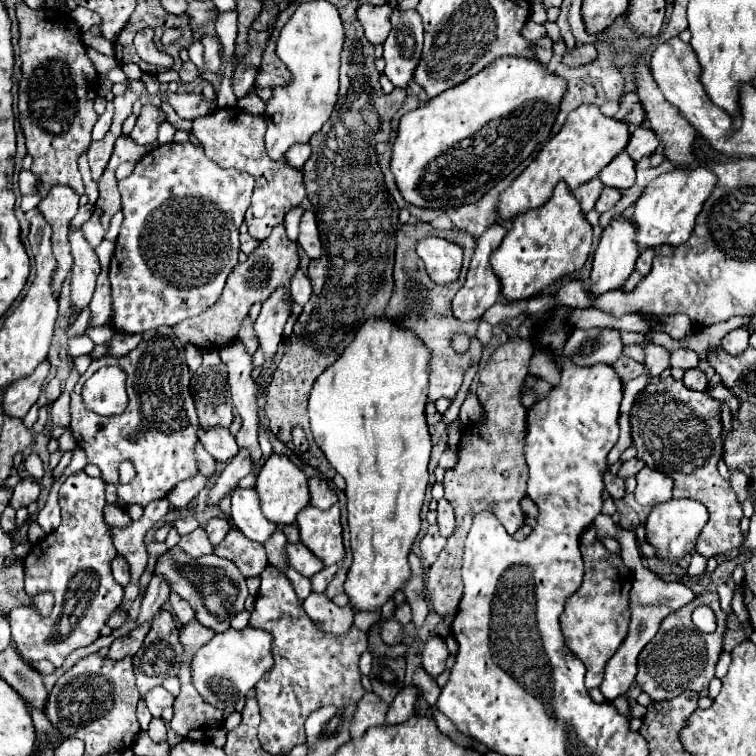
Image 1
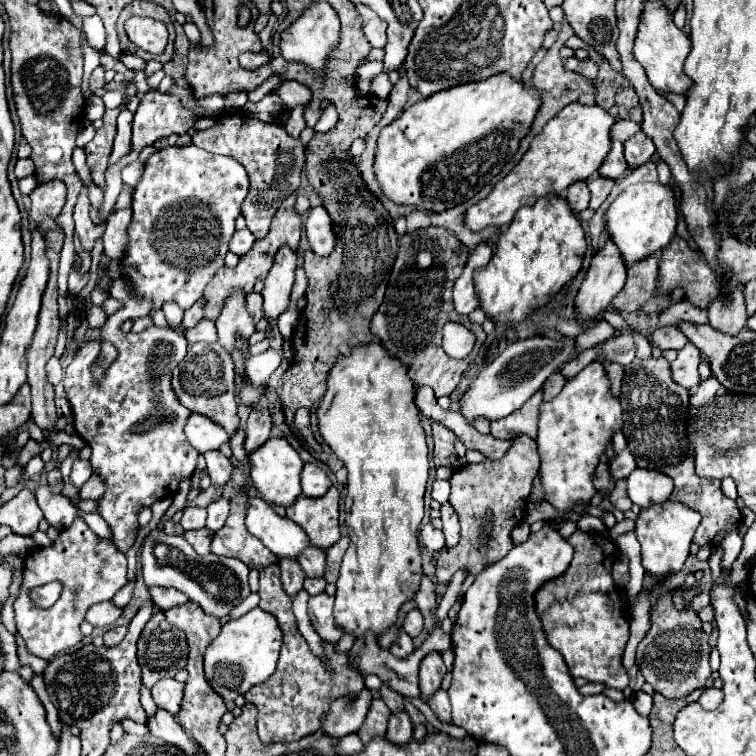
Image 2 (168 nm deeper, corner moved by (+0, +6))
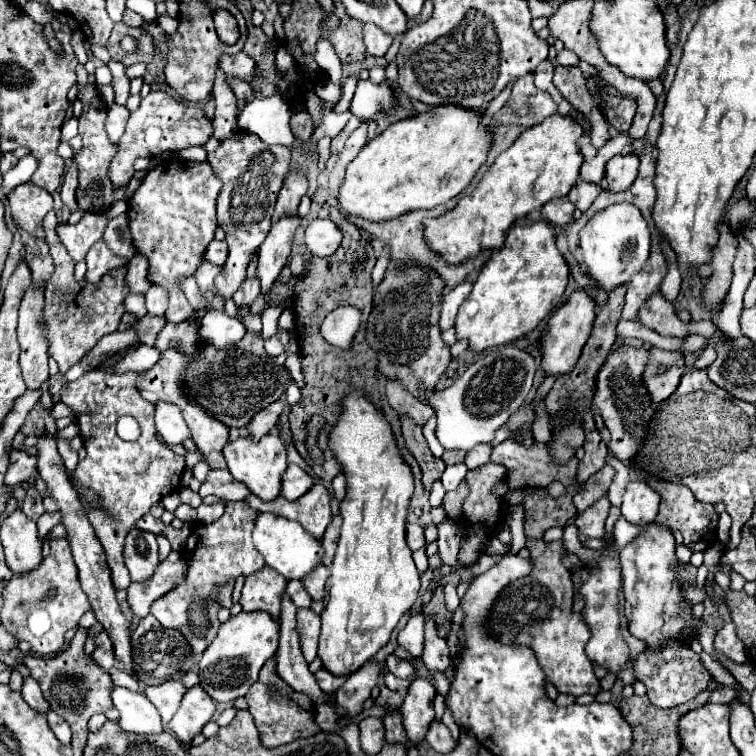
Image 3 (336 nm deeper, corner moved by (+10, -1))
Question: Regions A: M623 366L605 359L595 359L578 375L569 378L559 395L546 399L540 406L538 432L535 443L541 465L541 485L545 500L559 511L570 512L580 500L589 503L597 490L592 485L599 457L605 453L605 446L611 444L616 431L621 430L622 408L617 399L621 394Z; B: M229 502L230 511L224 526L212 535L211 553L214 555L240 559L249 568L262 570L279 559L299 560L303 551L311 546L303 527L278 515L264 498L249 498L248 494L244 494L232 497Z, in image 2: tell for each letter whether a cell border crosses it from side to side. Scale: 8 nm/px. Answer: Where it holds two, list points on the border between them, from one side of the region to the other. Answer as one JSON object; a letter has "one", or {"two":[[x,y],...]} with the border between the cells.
{"A":{"two":[[600,359],[604,374],[608,379],[610,391],[616,398]]},"B":{"two":[[249,498],[245,510],[245,526],[279,558]]}}

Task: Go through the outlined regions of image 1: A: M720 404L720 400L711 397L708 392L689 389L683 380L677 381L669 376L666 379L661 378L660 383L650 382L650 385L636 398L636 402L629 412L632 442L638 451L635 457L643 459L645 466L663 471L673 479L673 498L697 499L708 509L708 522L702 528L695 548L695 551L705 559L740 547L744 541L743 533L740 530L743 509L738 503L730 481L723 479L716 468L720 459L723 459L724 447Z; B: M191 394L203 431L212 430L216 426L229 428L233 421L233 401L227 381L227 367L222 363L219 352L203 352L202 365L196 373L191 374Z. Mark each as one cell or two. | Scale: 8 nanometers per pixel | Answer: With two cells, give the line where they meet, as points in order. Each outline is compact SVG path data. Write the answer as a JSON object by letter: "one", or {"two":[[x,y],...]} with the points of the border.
{"A":"one","B":"one"}

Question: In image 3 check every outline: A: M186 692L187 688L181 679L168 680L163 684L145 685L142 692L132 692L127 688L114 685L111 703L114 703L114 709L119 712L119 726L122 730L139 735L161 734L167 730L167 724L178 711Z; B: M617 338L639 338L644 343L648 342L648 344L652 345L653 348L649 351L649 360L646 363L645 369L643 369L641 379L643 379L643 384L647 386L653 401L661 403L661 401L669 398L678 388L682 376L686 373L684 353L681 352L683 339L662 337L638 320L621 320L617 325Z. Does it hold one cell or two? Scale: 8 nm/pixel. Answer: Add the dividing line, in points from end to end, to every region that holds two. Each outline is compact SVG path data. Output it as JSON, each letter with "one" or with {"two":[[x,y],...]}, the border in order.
{"A":{"two":[[142,691],[143,695],[159,713],[161,722],[166,728]]},"B":{"two":[[653,347],[667,349],[680,351]]}}

